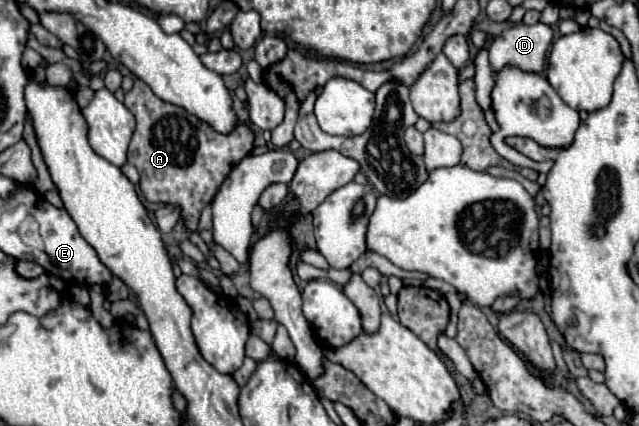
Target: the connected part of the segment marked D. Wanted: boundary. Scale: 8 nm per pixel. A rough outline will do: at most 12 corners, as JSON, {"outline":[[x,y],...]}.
{"outline":[[511,25],[489,45],[493,73],[541,73],[553,29]]}

